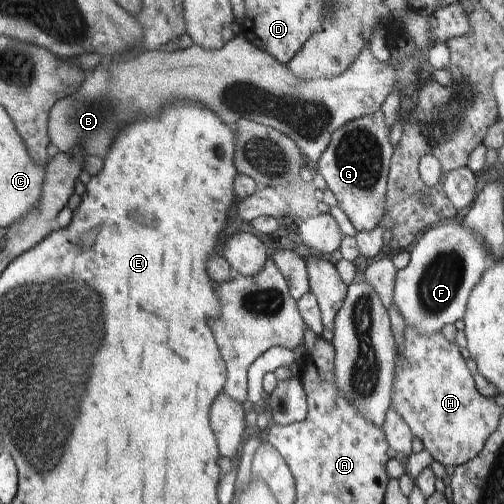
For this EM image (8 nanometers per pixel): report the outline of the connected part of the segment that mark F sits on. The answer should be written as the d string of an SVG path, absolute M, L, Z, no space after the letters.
M446 220L442 225L430 227L419 238L418 243L410 253L410 262L406 268L396 272L394 290L392 292L392 305L399 311L404 319L405 326L412 326L417 335L432 336L441 332L444 326L462 321L468 304L472 288L482 278L482 273L492 261L492 252L484 246L464 224L455 220Z

